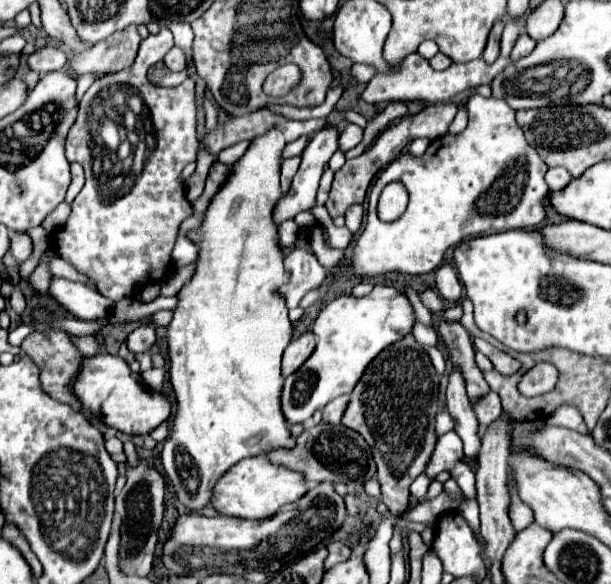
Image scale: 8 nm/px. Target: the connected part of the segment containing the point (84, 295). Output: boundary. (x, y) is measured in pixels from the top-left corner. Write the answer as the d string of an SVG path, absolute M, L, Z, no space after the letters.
M57 276L51 280L49 294L67 312L71 312L73 316L77 316L81 320L99 320L99 318L107 316L115 306L113 300L107 300L99 292L95 292L83 284L71 282L71 280L57 278Z

